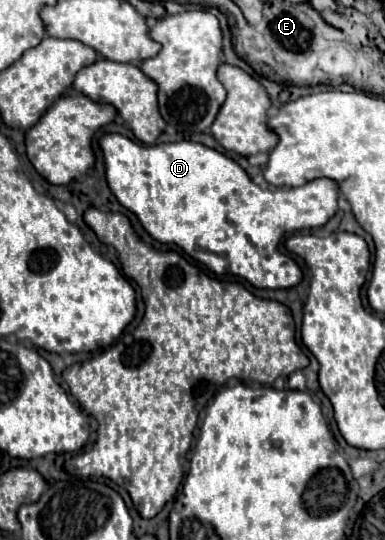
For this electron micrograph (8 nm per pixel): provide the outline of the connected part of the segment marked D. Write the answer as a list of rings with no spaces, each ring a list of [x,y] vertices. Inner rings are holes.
[[[107,134],[105,138],[101,138],[99,142],[101,150],[103,150],[103,158],[105,158],[105,170],[107,170],[107,182],[109,182],[109,188],[111,192],[117,196],[117,200],[127,208],[131,210],[139,222],[143,224],[143,228],[159,242],[163,244],[177,244],[181,250],[185,250],[191,258],[195,258],[197,262],[205,264],[211,272],[215,274],[231,274],[231,276],[239,276],[243,280],[247,280],[249,284],[257,286],[257,288],[291,288],[291,286],[297,286],[301,280],[303,280],[303,272],[301,268],[297,266],[297,262],[283,254],[277,246],[281,244],[283,236],[285,236],[285,230],[309,230],[309,228],[317,228],[317,226],[323,226],[327,224],[327,220],[337,212],[337,198],[339,198],[339,184],[335,180],[327,180],[327,178],[317,178],[313,182],[307,182],[305,186],[299,186],[299,188],[273,188],[273,190],[263,190],[261,186],[257,186],[249,174],[239,166],[235,164],[231,158],[227,158],[225,154],[213,150],[213,148],[207,148],[199,142],[173,142],[173,144],[153,144],[153,146],[147,146],[147,144],[139,144],[139,142],[133,142],[131,138],[123,136],[123,134]]]

